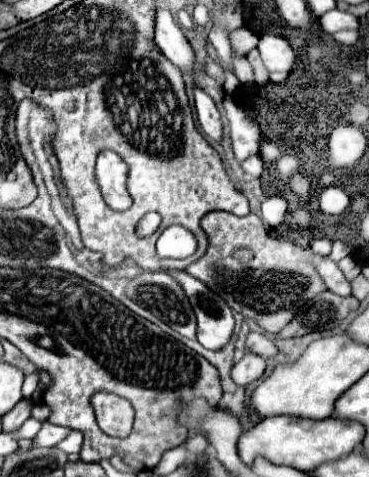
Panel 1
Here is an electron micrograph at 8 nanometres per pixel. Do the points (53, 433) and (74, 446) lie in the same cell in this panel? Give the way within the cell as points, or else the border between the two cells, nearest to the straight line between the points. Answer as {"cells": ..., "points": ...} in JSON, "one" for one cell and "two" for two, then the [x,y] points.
{"cells":"two","points":[[55,447],[60,441],[62,441],[62,439],[65,439],[71,433],[71,430]]}

